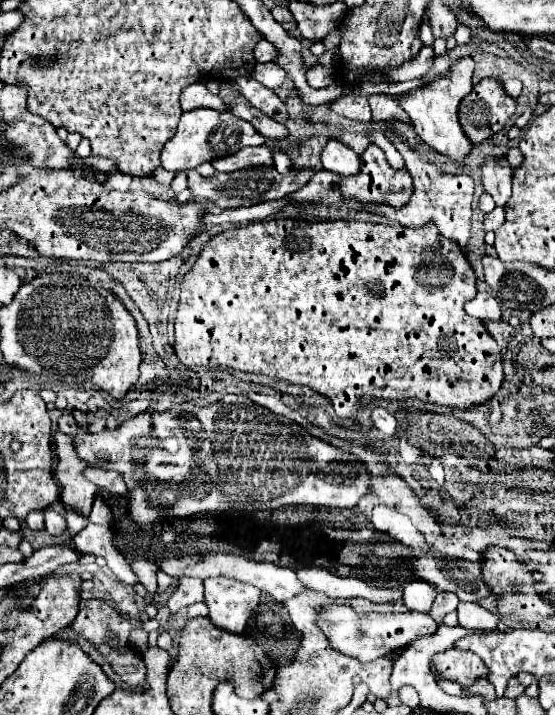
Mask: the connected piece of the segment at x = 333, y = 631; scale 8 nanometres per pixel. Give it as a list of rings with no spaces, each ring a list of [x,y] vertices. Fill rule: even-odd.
[[[343,602],[323,604],[323,608],[317,616],[317,624],[337,652],[343,652],[345,656],[357,658],[359,662],[371,662],[371,660],[377,660],[377,658],[383,658],[383,656],[391,656],[395,652],[399,654],[413,640],[423,638],[427,634],[433,634],[439,626],[429,614],[421,614],[421,612],[357,614],[351,606],[343,604]]]

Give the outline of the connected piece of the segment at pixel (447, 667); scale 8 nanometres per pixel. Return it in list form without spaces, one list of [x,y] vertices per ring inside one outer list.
[[[473,652],[433,654],[429,666],[431,666],[431,672],[435,672],[435,668],[437,668],[439,676],[453,680],[461,686],[471,686],[475,678],[487,676],[487,668],[485,668],[483,660]]]

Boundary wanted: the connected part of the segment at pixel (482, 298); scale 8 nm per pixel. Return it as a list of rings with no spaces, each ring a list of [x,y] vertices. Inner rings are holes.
[[[479,292],[475,296],[475,300],[465,304],[465,312],[473,318],[479,318],[483,322],[491,322],[491,320],[501,320],[501,306],[499,302],[487,294],[487,292]]]

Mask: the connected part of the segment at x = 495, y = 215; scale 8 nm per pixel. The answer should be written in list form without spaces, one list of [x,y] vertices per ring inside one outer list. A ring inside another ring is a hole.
[[[503,208],[491,210],[491,212],[485,216],[485,220],[483,220],[485,230],[493,230],[493,232],[495,232],[503,222],[505,222],[505,210],[503,210]]]

